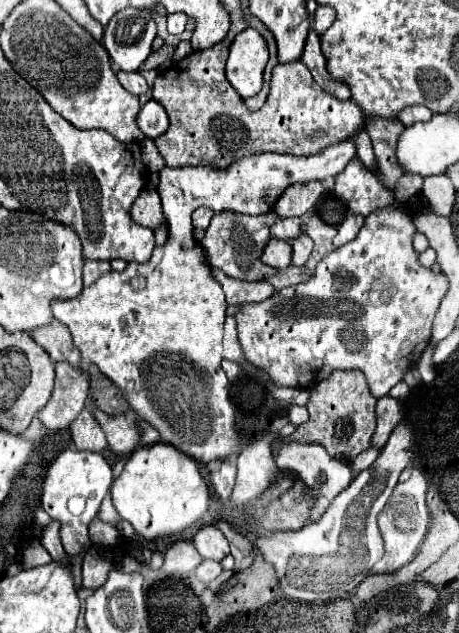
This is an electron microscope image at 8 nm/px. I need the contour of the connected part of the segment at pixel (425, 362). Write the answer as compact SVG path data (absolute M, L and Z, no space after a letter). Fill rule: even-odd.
M425 349L423 355L421 355L421 359L417 361L417 369L419 369L422 381L425 384L431 384L436 377L436 371L431 357L433 357L433 351L431 351L431 349Z

